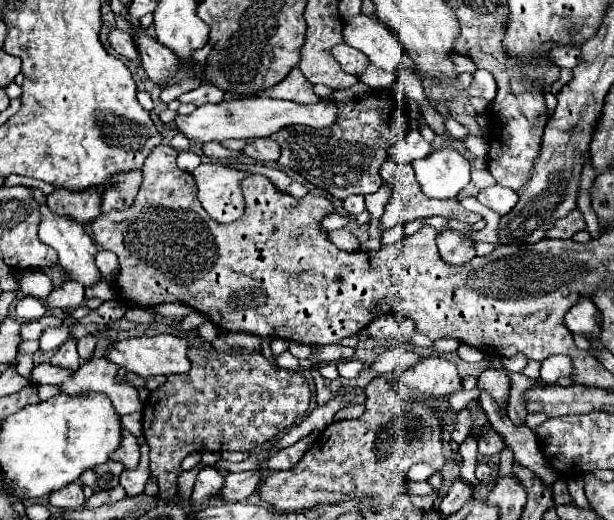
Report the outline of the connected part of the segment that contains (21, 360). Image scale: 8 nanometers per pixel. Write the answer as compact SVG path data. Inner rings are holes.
M18 353L16 361L18 361L18 365L16 365L18 373L20 373L22 377L30 377L30 371L32 371L32 367L34 367L32 355L30 355L30 353Z

